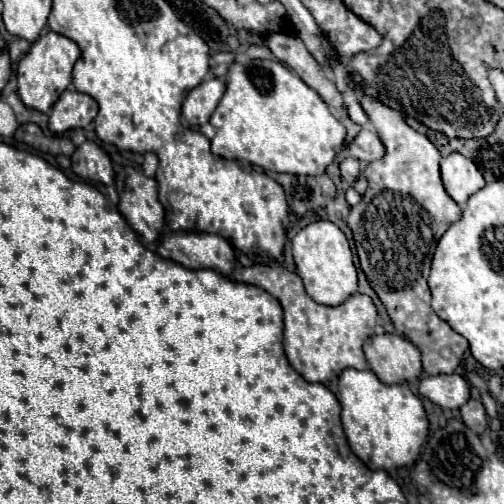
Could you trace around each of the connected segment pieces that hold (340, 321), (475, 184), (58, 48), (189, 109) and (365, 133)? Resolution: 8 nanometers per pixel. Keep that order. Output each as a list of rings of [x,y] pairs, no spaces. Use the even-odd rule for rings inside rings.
[[[254,264],[250,267],[236,267],[236,270],[230,274],[230,278],[234,282],[244,282],[244,284],[252,284],[258,286],[262,290],[266,290],[268,294],[272,294],[284,308],[284,352],[288,362],[292,364],[292,368],[306,380],[306,382],[320,382],[326,384],[332,380],[332,376],[342,374],[342,370],[346,368],[356,368],[356,370],[366,370],[366,356],[362,352],[362,344],[374,334],[374,328],[378,324],[378,310],[372,302],[370,296],[366,294],[352,294],[348,298],[348,302],[340,304],[340,306],[322,306],[318,302],[314,302],[304,286],[298,274],[286,270],[282,266]]]
[[[452,152],[440,162],[440,172],[442,172],[442,182],[446,192],[460,206],[464,206],[468,198],[486,184],[478,166],[470,158],[464,158],[458,152]]]
[[[46,30],[40,34],[40,38],[32,44],[32,48],[24,54],[24,58],[18,62],[18,96],[20,100],[34,110],[50,112],[54,102],[60,98],[60,94],[70,86],[72,82],[72,68],[76,60],[80,58],[80,48],[70,38],[56,34],[52,30]]]
[[[206,78],[200,86],[188,92],[184,106],[182,106],[182,118],[192,126],[198,128],[206,124],[212,116],[212,110],[216,110],[220,98],[224,96],[226,84],[218,78]]]
[[[364,126],[360,130],[360,134],[354,138],[354,142],[348,144],[348,150],[350,150],[352,158],[356,158],[360,162],[374,162],[386,154],[384,144],[380,142],[378,132],[372,126]]]

